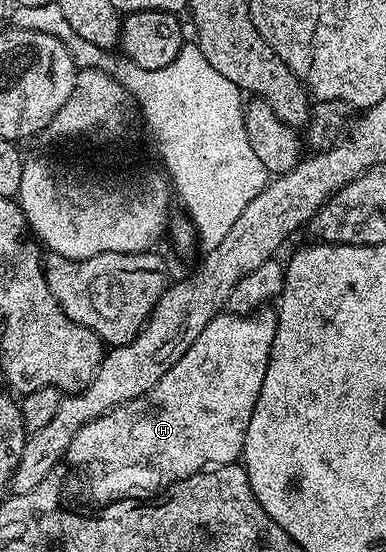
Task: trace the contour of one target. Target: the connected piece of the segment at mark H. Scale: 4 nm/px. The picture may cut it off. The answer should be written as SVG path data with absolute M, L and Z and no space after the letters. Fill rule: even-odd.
M270 305L251 315L217 315L148 393L84 424L65 458L75 468L82 463L158 463L181 479L239 462L277 324L277 310Z

